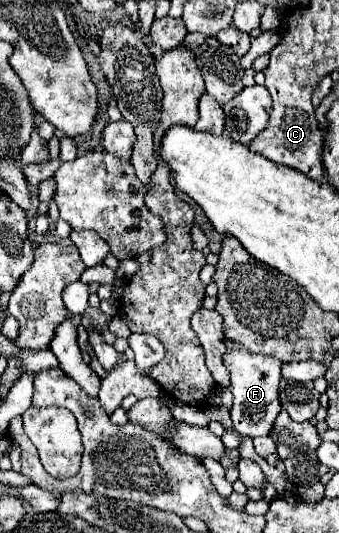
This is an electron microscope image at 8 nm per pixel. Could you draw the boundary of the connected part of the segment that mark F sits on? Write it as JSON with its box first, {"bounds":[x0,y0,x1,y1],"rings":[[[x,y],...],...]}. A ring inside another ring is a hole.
{"bounds":[224,345,282,437],"rings":[[[234,345],[234,349],[228,349],[228,353],[224,355],[224,363],[230,369],[230,383],[234,393],[234,405],[230,411],[234,429],[246,437],[268,435],[278,413],[282,411],[278,401],[278,381],[282,377],[280,373],[282,363],[268,355],[250,353],[240,345]]]}

